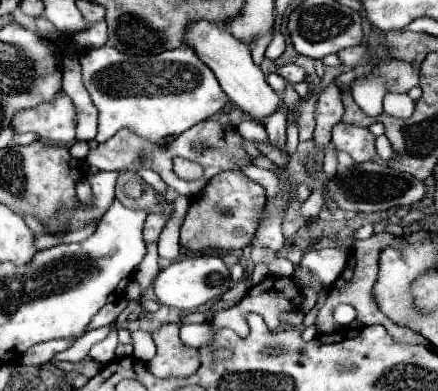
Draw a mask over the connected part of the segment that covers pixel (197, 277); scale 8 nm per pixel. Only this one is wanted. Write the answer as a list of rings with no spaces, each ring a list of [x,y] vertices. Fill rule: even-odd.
[[[194,256],[194,258],[178,260],[166,266],[156,276],[156,282],[154,282],[154,292],[158,296],[158,302],[170,308],[178,308],[182,312],[192,312],[210,300],[218,300],[230,288],[232,288],[230,270],[224,264],[224,260],[218,256]]]

